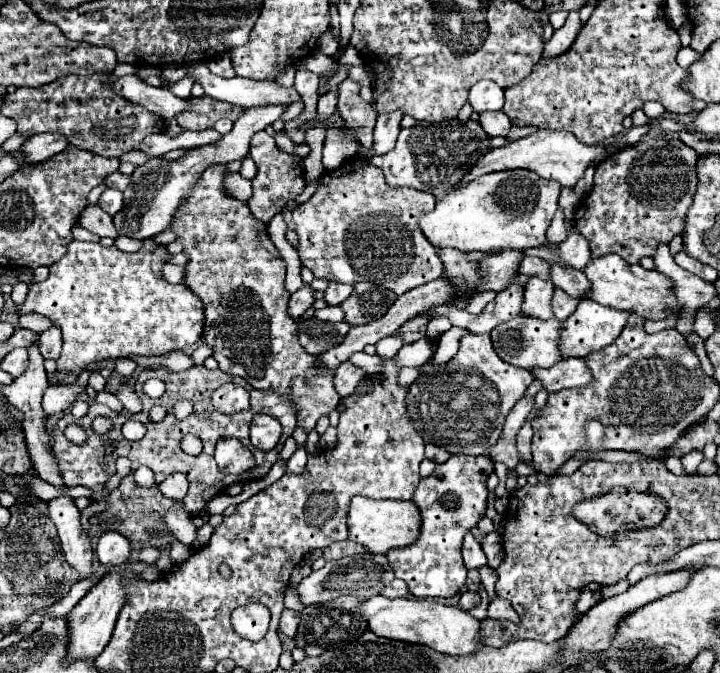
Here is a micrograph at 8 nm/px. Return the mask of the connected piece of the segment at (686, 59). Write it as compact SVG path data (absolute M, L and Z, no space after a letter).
M682 47L680 49L680 53L678 53L678 65L680 67L684 67L684 69L688 69L694 61L698 61L702 55L698 53L698 51L694 51L692 47Z

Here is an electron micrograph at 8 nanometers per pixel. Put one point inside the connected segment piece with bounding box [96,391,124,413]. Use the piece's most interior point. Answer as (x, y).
(106, 398)

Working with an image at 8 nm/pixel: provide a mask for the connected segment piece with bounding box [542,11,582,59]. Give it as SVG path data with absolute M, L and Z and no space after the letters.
M570 11L564 27L560 27L558 31L554 31L552 39L546 43L546 47L542 51L542 59L554 59L554 57L560 57L562 53L566 53L570 49L570 45L574 43L580 27L582 25L580 25L578 11Z

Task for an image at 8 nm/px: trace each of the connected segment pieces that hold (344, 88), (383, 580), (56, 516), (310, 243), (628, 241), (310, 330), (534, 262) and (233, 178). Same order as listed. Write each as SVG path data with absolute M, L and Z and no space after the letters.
M346 79L338 85L338 113L344 117L348 127L354 127L360 137L360 145L372 149L372 129L378 113L360 95L360 85Z
M358 553L352 557L342 557L336 561L328 561L322 569L312 571L308 577L304 577L298 583L298 595L304 605L316 605L326 603L330 599L336 599L340 595L354 595L354 597L374 597L382 591L384 585L388 585L394 579L394 571L390 567L390 561L386 555L374 555L374 553Z
M56 497L48 503L48 513L58 529L66 561L80 573L78 581L94 579L92 543L80 529L80 511L74 501L70 497Z
M358 159L346 161L344 165L346 167L342 167L342 171L326 171L312 199L292 211L294 231L298 235L296 249L302 265L308 267L314 277L340 283L370 281L394 291L396 295L404 295L422 283L438 279L444 271L440 255L434 247L430 247L430 243L426 243L422 231L418 231L418 215L434 209L434 195L414 187L390 187L382 169Z
M650 129L634 147L612 155L606 163L596 167L594 187L582 201L574 215L574 225L586 239L590 239L592 257L614 251L628 263L638 263L642 257L652 257L654 243L668 243L674 235L684 231L684 217L696 191L696 161L698 153L680 139L670 139L660 129Z
M296 317L294 323L300 345L312 355L326 351L326 347L334 347L334 343L342 343L342 335L350 329L348 323L326 323L316 317Z
M524 257L520 263L520 273L526 275L528 279L538 277L538 279L548 279L546 275L546 263L542 263L540 257Z
M228 173L228 175L224 175L224 189L226 189L234 199L240 199L240 201L246 201L248 195L252 193L250 181L248 181L248 179L242 179L240 173Z

